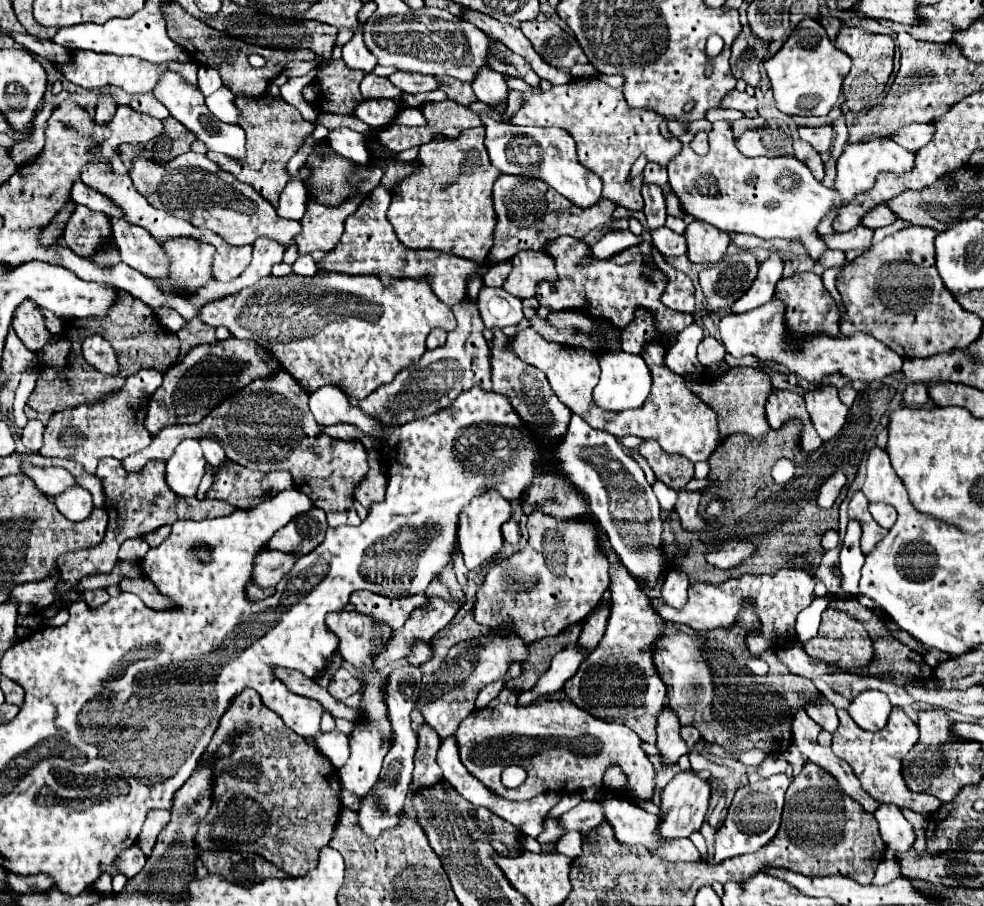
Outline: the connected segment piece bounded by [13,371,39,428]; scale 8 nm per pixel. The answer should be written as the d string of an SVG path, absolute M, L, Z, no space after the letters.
M33 371L22 372L21 380L16 390L13 405L14 421L15 424L20 428L24 428L28 422L28 419L24 414L24 407L36 386L36 381L38 378L39 375L36 372Z

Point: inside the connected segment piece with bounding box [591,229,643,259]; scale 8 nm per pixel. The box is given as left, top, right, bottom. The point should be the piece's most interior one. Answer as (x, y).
(615, 241)

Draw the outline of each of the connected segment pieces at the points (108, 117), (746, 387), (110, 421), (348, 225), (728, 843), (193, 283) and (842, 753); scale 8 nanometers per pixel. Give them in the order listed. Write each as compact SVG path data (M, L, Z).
M99 93L97 107L95 107L95 121L101 121L101 123L112 121L117 107L119 107L119 103L109 93Z
M735 367L723 373L721 377L713 377L705 373L699 381L689 379L685 383L691 393L695 393L703 403L707 403L717 413L717 423L719 423L719 443L717 445L721 445L729 435L735 435L735 433L745 433L753 441L761 441L767 437L771 427L765 417L765 403L773 391L771 377L767 373L759 369L751 369L751 367Z
M143 369L137 375L129 377L125 387L117 393L111 393L99 403L79 405L73 409L65 409L61 413L53 413L45 427L45 441L41 447L41 455L45 457L65 457L81 463L87 473L95 473L97 461L101 457L125 459L147 445L151 445L153 437L145 429L145 413L151 393L161 385L161 373L155 369Z
M381 185L375 187L359 205L359 209L347 217L345 221L345 233L337 247L329 251L323 261L317 263L321 271L337 271L337 273L349 273L349 275L379 275L383 281L389 281L391 277L415 277L423 279L427 277L431 281L431 289L435 289L435 295L447 305L455 307L459 303L467 301L467 285L469 275L477 273L479 277L487 271L491 265L475 263L463 257L435 253L435 251L413 251L407 249L391 229L391 223L387 221L386 213L390 206L392 194L383 189Z
M777 773L777 775L771 775L769 779L759 779L737 789L733 803L729 807L729 813L721 829L717 831L715 863L721 863L723 859L729 859L733 855L753 853L775 837L781 823L781 811L783 811L783 799L785 799L787 787L789 787L789 777L785 773Z
M175 237L163 241L161 249L169 259L169 275L167 279L155 279L155 283L163 293L175 293L175 287L195 293L213 279L215 247L211 243L193 237Z
M893 709L891 711L891 717L887 721L887 725L883 727L883 731L877 731L877 733L869 733L869 731L863 731L855 725L855 721L849 717L849 713L845 711L837 711L839 715L839 729L833 733L833 753L839 757L839 759L845 759L857 779L861 781L863 789L879 803L893 803L901 809L911 809L911 811L917 811L921 815L931 815L935 813L935 809L939 809L941 801L937 797L931 797L927 793L913 793L907 785L905 785L905 779L903 779L903 773L901 773L901 761L903 757L909 753L909 749L917 743L917 737L919 737L919 729L917 725L901 711L901 709Z

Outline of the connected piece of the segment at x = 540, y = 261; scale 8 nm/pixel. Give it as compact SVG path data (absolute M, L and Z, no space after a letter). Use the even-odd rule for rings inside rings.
M533 249L521 251L519 255L515 255L511 259L511 263L513 263L513 271L507 277L507 281L503 283L503 289L519 299L533 297L535 285L539 281L543 281L543 279L555 281L557 279L555 263L543 251L533 251Z

